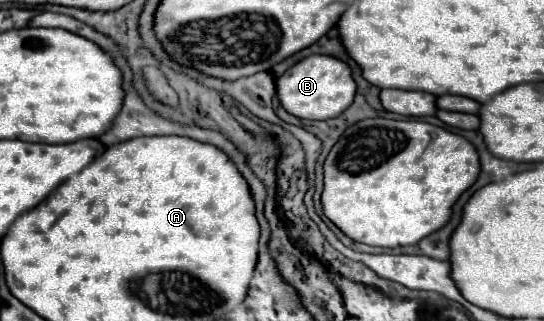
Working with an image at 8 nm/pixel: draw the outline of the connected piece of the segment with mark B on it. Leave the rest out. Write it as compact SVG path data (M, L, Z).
M309 56L277 78L277 98L281 106L289 114L305 120L327 120L343 114L345 108L351 106L355 90L357 86L349 66L333 56Z

